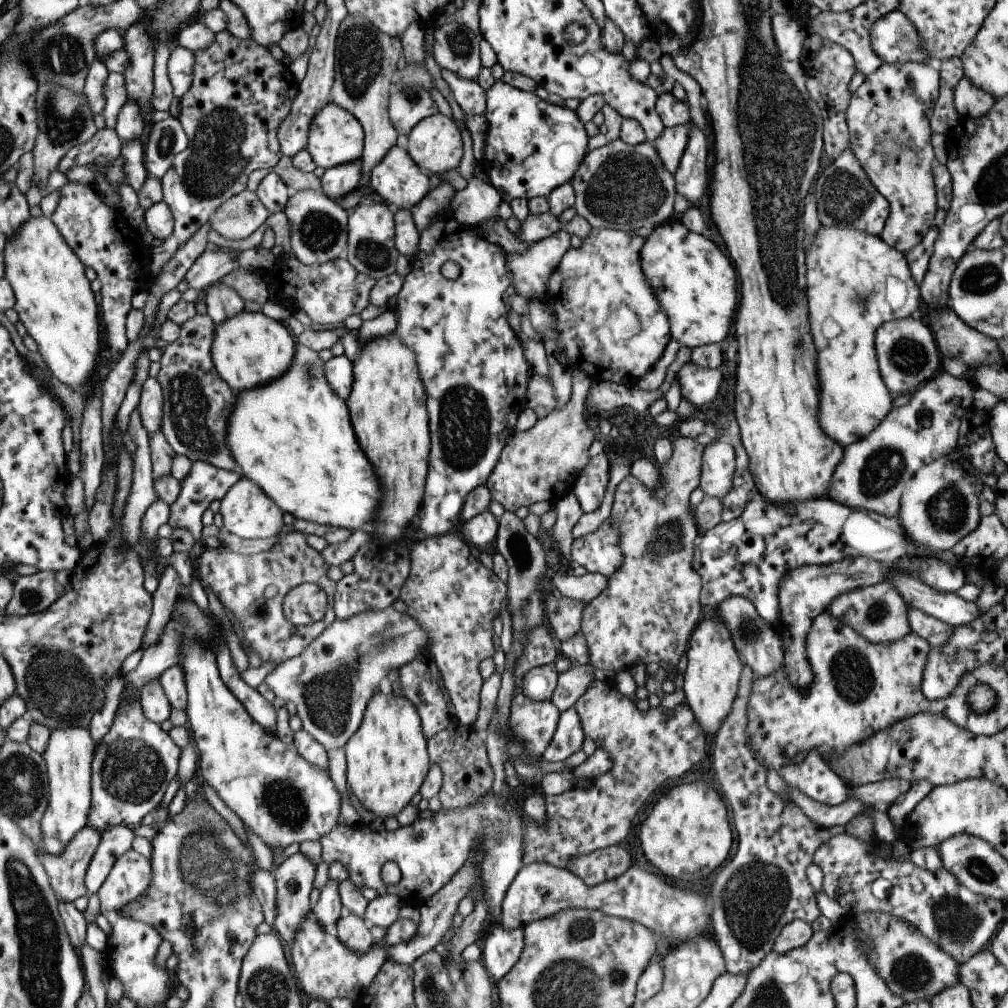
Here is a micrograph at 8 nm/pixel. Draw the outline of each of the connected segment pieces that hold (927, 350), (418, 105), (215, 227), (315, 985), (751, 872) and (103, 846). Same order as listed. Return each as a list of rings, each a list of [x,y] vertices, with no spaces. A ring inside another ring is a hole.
[[[904,317],[885,322],[877,328],[874,338],[879,375],[891,396],[913,393],[923,382],[929,381],[940,371],[939,356],[934,336],[929,327],[915,318]]]
[[[407,84],[405,88],[390,88],[387,94],[387,116],[400,140],[426,117],[438,113],[427,91],[421,86]]]
[[[244,189],[223,202],[208,219],[211,229],[227,240],[241,240],[255,232],[270,216],[254,192]]]
[[[311,912],[305,914],[303,922],[299,924],[299,928],[293,934],[293,942],[289,944],[291,947],[289,956],[291,956],[291,964],[293,964],[294,977],[300,980],[300,991],[305,999],[318,999],[328,1003],[335,997],[353,999],[365,992],[387,960],[387,956],[385,956],[387,946],[395,946],[399,942],[411,940],[417,932],[417,924],[411,920],[399,918],[385,930],[385,935],[380,941],[373,942],[369,950],[365,950],[363,954],[355,954],[353,950],[343,946],[337,940],[332,930],[326,930],[325,927],[319,926]]]
[[[739,654],[738,657],[741,661],[741,676],[739,676],[739,681],[737,684],[737,693],[735,694],[735,698],[733,698],[731,708],[729,708],[729,714],[725,716],[725,720],[721,722],[721,726],[717,728],[717,732],[713,734],[713,753],[711,754],[713,776],[715,777],[715,780],[717,780],[717,786],[719,786],[719,790],[721,790],[721,796],[725,798],[725,802],[727,802],[727,806],[729,806],[729,810],[731,810],[731,816],[733,816],[733,828],[735,828],[735,832],[737,832],[737,848],[735,848],[735,856],[733,856],[729,862],[727,861],[727,864],[723,864],[723,866],[719,868],[719,872],[715,874],[715,880],[713,880],[713,884],[711,884],[710,902],[712,909],[711,927],[709,928],[709,931],[710,937],[712,937],[717,943],[719,951],[721,952],[726,973],[747,975],[753,967],[757,966],[765,954],[772,951],[773,944],[775,943],[775,940],[778,939],[779,932],[786,923],[799,919],[810,925],[811,922],[815,921],[815,919],[820,916],[820,911],[814,898],[814,892],[805,875],[805,869],[810,865],[810,863],[812,863],[815,850],[820,848],[821,844],[825,844],[825,842],[829,840],[830,833],[827,828],[817,826],[817,824],[813,824],[811,820],[807,820],[807,816],[805,816],[801,810],[799,810],[797,820],[795,820],[795,816],[781,816],[781,814],[783,814],[785,802],[783,802],[777,795],[773,794],[773,792],[767,788],[765,768],[763,768],[761,764],[757,764],[757,760],[753,758],[751,748],[749,748],[749,744],[747,744],[747,734],[745,734],[745,728],[747,728],[746,706],[748,704],[748,697],[754,679],[751,670],[745,665],[745,662],[743,662],[741,654]]]
[[[123,824],[111,826],[105,832],[101,832],[97,849],[89,860],[87,871],[83,876],[87,896],[97,893],[107,878],[113,862],[116,862],[121,854],[132,849],[133,838],[133,829]]]

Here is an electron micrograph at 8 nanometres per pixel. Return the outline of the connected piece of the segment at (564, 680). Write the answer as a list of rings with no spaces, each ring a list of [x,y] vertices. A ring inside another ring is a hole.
[[[588,664],[573,665],[567,672],[559,673],[550,702],[559,712],[574,706],[577,698],[585,693],[587,686],[600,674]]]

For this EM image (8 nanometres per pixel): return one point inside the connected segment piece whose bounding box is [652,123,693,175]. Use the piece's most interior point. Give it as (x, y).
(670, 144)

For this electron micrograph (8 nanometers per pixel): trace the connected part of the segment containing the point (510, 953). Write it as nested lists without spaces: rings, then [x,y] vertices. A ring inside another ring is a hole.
[[[497,926],[487,936],[481,938],[479,947],[481,950],[480,961],[486,974],[491,981],[498,982],[515,965],[523,951],[523,929],[509,928],[509,930],[505,930],[505,928]]]

